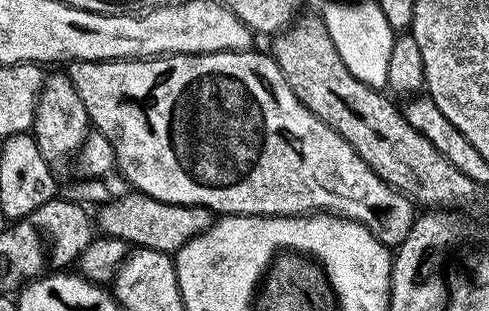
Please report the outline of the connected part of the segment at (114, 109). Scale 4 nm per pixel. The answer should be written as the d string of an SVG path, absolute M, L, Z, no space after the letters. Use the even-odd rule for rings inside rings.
M249 50L247 52L178 52L167 56L153 56L147 60L95 60L94 62L81 60L79 62L69 63L66 68L66 75L72 80L73 86L77 88L77 92L82 98L82 102L85 103L86 114L91 120L91 127L95 129L95 131L101 132L105 138L108 139L110 146L116 152L115 167L118 169L118 172L121 172L121 174L132 183L131 187L135 189L135 191L143 192L145 196L149 196L155 200L161 200L167 204L197 204L199 208L206 208L213 214L227 214L229 216L283 218L286 216L303 216L311 213L332 213L336 216L344 216L347 220L357 220L360 224L366 225L370 230L370 234L374 234L374 238L378 238L378 242L385 244L388 249L395 250L399 248L402 242L406 242L406 236L410 234L410 230L414 226L418 215L417 205L409 196L405 196L404 193L399 192L397 188L391 188L382 177L374 174L374 170L370 170L368 163L346 142L346 138L342 138L330 125L319 120L319 118L296 97L294 90L290 90L290 86L282 74L282 70L277 66L276 61L272 59L271 55L264 53L263 56L262 53L256 51L257 50Z

